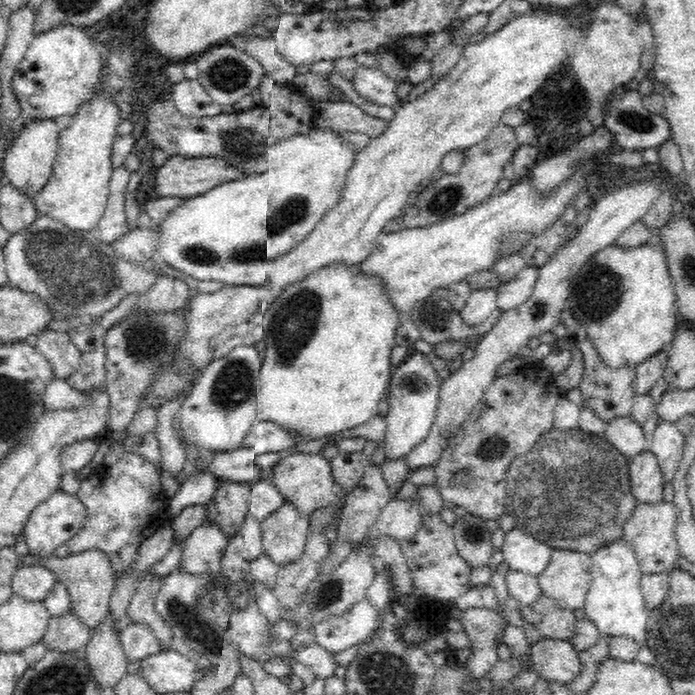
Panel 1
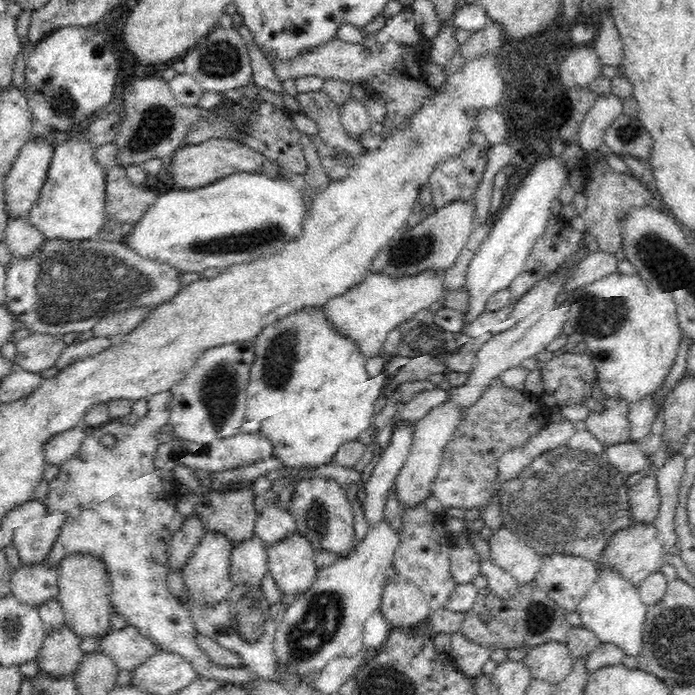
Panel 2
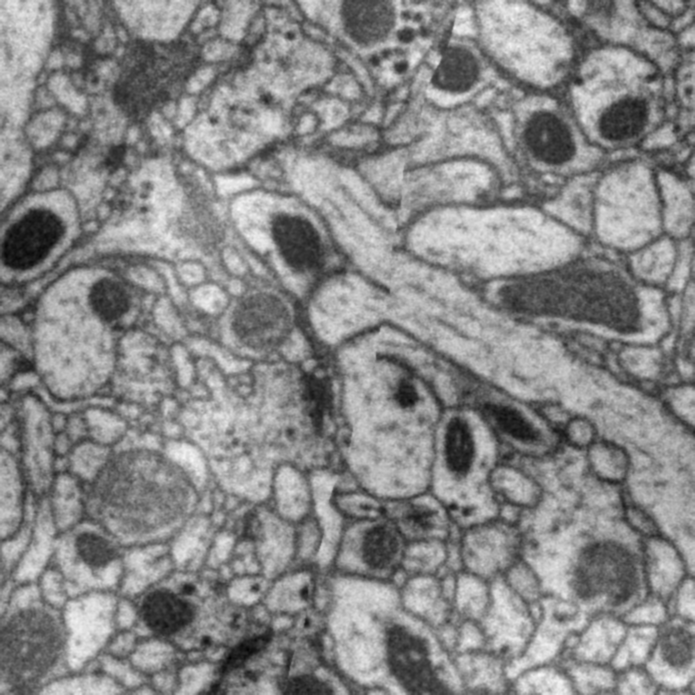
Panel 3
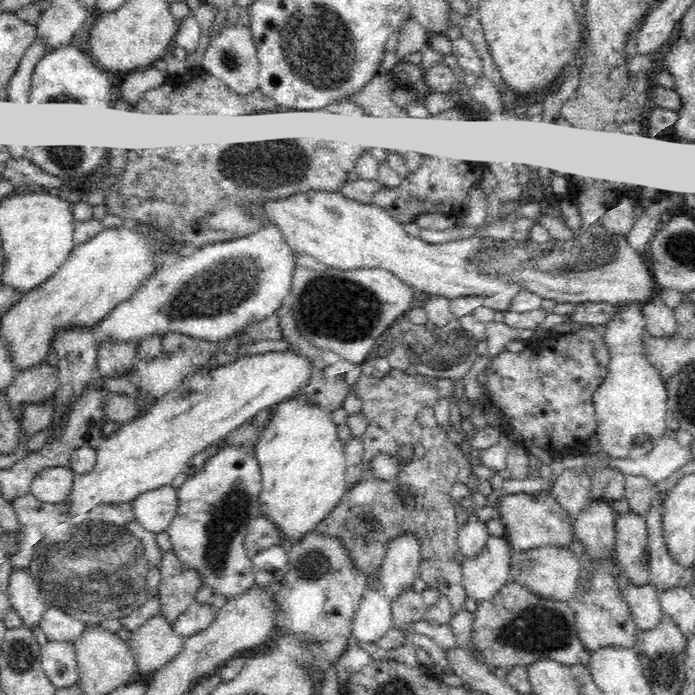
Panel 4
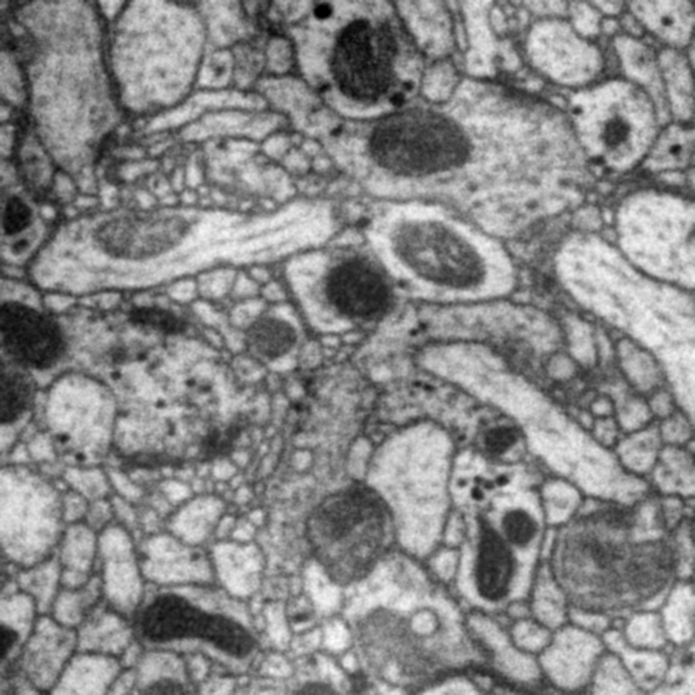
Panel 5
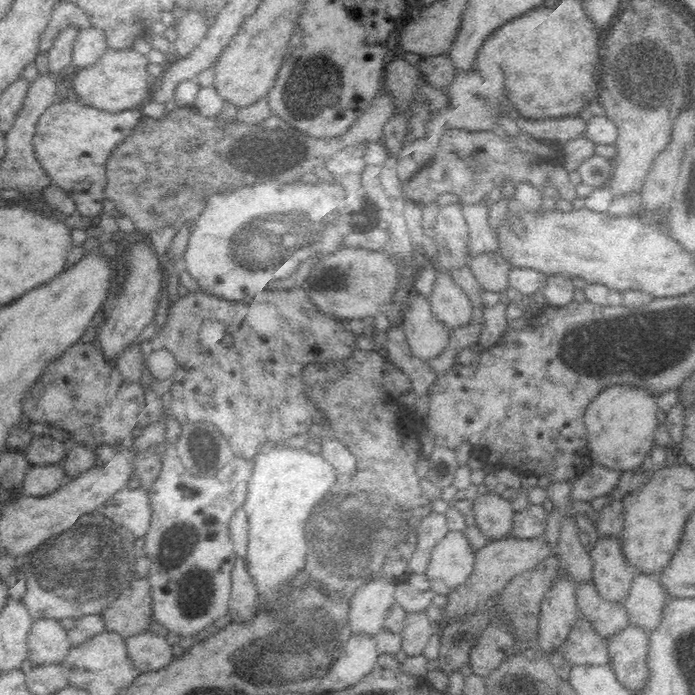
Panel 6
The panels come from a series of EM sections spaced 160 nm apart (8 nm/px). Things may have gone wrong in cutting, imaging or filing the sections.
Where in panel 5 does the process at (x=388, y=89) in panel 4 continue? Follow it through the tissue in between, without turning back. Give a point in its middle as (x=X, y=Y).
(x=256, y=126)

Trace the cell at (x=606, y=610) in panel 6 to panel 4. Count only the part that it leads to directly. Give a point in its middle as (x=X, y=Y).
(x=645, y=601)

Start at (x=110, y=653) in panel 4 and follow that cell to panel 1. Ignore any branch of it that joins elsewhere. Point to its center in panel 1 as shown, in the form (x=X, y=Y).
(x=90, y=577)

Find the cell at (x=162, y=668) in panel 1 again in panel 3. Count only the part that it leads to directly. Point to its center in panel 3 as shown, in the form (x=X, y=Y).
(x=545, y=690)

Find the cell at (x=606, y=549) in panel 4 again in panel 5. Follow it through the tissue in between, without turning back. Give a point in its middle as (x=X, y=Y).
(x=121, y=586)

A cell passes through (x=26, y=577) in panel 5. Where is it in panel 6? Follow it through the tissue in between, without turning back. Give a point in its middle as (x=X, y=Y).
(x=645, y=601)

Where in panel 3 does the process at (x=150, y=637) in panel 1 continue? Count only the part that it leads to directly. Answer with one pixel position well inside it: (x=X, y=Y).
(x=589, y=679)

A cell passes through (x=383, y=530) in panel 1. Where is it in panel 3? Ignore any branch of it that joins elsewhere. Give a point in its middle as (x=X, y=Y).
(x=378, y=644)

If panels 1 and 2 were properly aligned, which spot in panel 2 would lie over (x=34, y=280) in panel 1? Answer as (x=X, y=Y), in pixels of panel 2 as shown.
(x=28, y=283)

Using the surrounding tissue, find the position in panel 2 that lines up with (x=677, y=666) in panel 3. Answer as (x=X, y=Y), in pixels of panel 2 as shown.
(x=10, y=657)

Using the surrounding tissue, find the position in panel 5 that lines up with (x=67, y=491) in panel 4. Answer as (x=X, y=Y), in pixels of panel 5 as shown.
(x=613, y=459)

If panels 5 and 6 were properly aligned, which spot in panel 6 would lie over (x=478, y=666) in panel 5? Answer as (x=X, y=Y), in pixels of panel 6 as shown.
(x=215, y=668)

